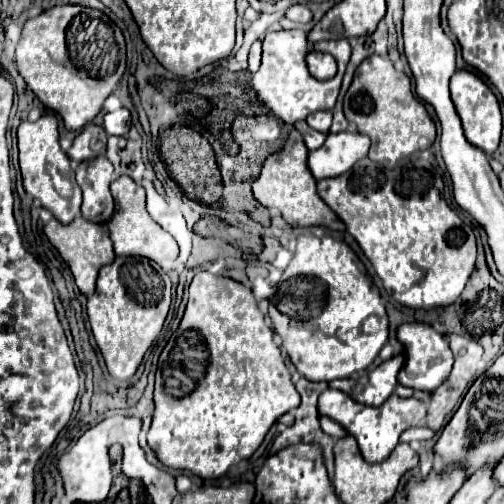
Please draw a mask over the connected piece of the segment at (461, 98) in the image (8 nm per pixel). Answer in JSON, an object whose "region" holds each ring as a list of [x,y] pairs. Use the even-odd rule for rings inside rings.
{"region":[[[457,70],[453,80],[449,82],[449,90],[453,96],[453,104],[457,108],[457,114],[463,122],[463,130],[465,130],[465,138],[481,148],[487,154],[493,154],[499,146],[501,140],[501,110],[499,110],[499,102],[495,98],[495,94],[491,92],[491,88],[471,70]]]}

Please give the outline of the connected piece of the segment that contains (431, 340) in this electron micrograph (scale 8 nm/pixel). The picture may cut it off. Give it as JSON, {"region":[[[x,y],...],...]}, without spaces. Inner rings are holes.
{"region":[[[421,322],[401,324],[397,330],[397,338],[405,348],[405,364],[397,376],[399,384],[415,390],[423,390],[423,392],[437,390],[447,380],[453,366],[453,352],[449,348],[447,338],[435,332],[429,324],[421,324]]]}

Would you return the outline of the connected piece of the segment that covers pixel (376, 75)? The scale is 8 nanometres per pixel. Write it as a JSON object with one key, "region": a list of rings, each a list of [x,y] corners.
{"region":[[[383,56],[365,58],[345,94],[345,118],[357,126],[361,134],[371,138],[369,158],[379,160],[385,168],[395,168],[399,160],[431,148],[435,142],[435,124],[427,114],[425,106],[413,96],[411,82],[405,72],[397,72],[393,62]]]}

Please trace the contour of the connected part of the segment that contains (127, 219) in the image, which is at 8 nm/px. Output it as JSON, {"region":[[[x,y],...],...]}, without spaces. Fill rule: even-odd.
{"region":[[[121,176],[121,178],[113,180],[111,192],[115,198],[115,212],[107,224],[109,224],[115,254],[119,254],[119,256],[121,254],[123,256],[145,256],[145,258],[151,258],[155,262],[175,260],[179,256],[177,242],[147,214],[145,190],[137,182],[133,182],[129,176]]]}

